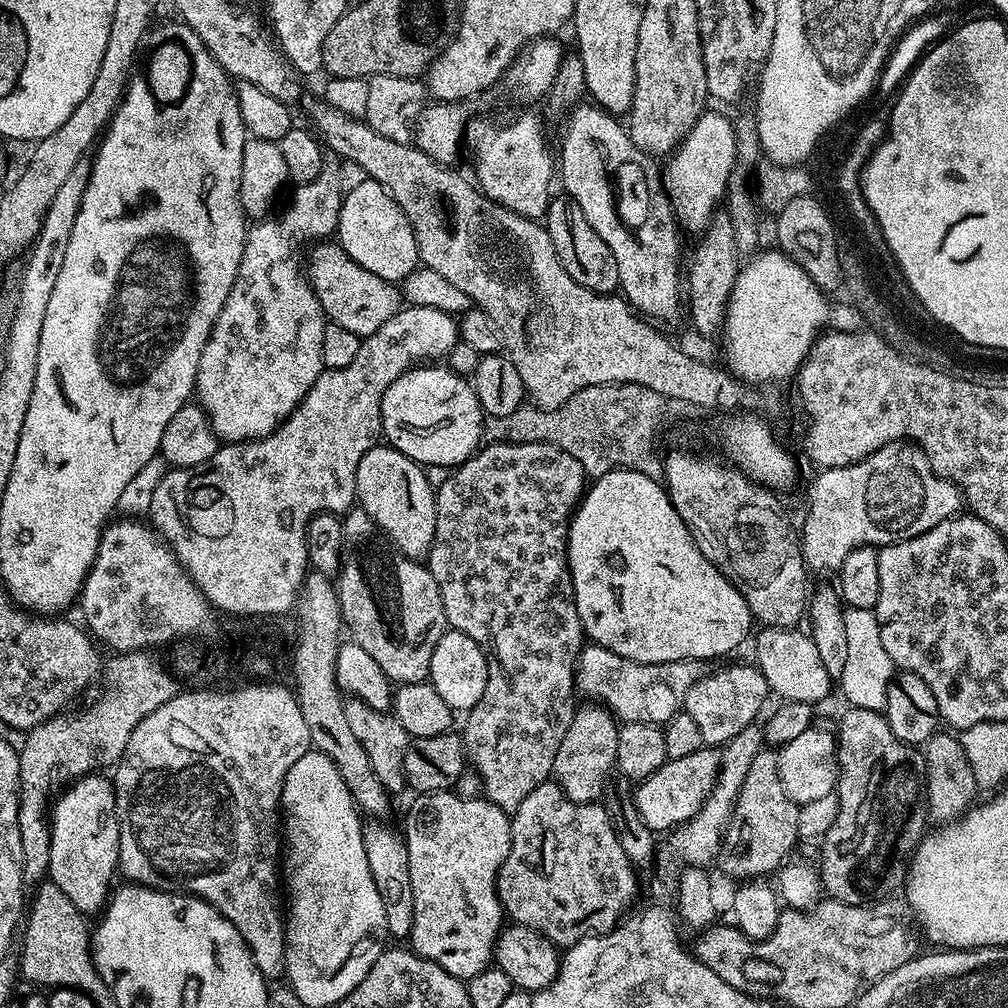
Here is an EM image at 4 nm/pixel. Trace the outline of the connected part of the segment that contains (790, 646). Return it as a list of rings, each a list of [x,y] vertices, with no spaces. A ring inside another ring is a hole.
[[[761,627],[759,631],[755,633],[757,636],[754,663],[766,678],[769,689],[775,695],[777,692],[781,701],[794,704],[816,706],[819,705],[819,700],[826,699],[828,691],[834,688],[834,678],[826,670],[811,635],[796,628]]]

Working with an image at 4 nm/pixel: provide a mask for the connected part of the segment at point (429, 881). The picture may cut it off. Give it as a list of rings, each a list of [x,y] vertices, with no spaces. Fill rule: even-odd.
[[[445,790],[417,795],[417,800],[409,806],[404,816],[402,835],[408,847],[410,890],[414,898],[411,951],[442,966],[446,974],[467,982],[472,976],[486,971],[493,963],[496,939],[506,924],[506,913],[496,893],[496,879],[500,867],[510,854],[512,821],[509,813],[503,812],[486,798],[471,800],[468,796],[455,796],[454,793]]]

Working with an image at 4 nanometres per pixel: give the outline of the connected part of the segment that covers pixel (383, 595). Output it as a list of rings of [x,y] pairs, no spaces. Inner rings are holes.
[[[353,506],[343,513],[342,554],[338,573],[338,591],[340,593],[340,618],[343,627],[350,635],[351,643],[362,646],[378,666],[397,685],[418,684],[428,680],[430,658],[434,654],[434,646],[444,637],[448,628],[446,610],[442,606],[442,594],[438,590],[438,582],[434,582],[434,574],[427,563],[405,554],[397,548],[384,531],[377,526],[374,518],[366,514],[366,510]]]

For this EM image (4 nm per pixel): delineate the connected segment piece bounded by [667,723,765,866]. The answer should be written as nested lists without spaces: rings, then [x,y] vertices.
[[[754,723],[723,745],[720,754],[720,777],[712,787],[712,793],[706,798],[702,810],[698,810],[698,814],[694,814],[667,837],[669,850],[683,861],[683,865],[708,866],[711,860],[713,863],[719,857],[720,846],[724,843],[724,832],[728,828],[736,799],[742,790],[742,782],[746,782],[746,770],[750,770],[750,762],[754,762],[764,743],[761,725]]]

